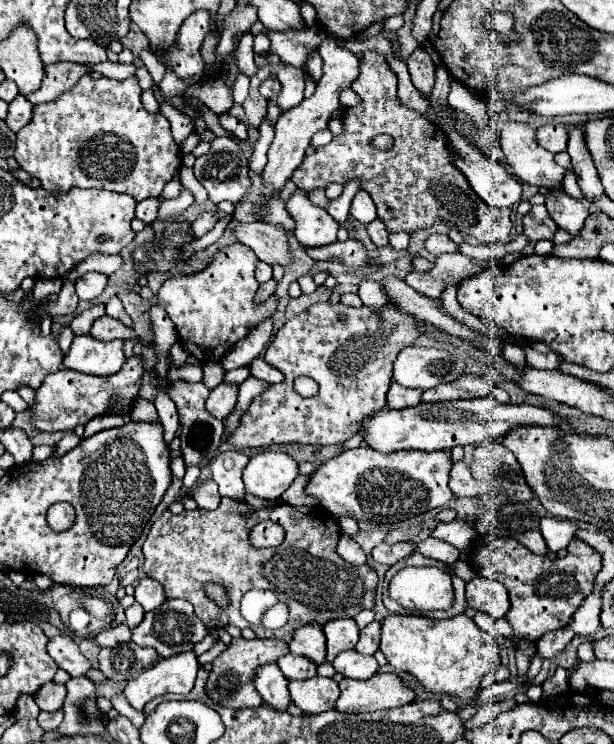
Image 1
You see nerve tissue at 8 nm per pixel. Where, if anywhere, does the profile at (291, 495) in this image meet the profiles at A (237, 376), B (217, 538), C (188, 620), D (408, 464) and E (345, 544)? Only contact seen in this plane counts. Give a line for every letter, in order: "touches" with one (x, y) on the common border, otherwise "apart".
A: apart
B: touches (299, 505)
C: apart
D: touches (309, 495)
E: apart

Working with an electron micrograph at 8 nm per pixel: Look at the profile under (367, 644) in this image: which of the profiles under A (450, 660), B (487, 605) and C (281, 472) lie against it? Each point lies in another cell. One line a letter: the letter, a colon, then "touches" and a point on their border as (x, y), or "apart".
A: touches (380, 635)
B: apart
C: apart

